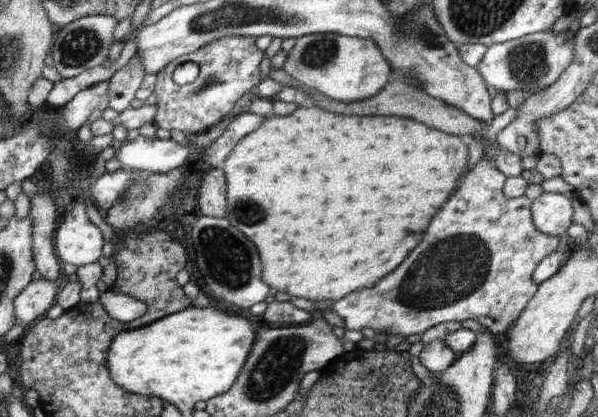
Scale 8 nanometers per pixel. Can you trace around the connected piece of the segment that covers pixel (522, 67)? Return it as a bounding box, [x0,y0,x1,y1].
[476,30,574,95]

